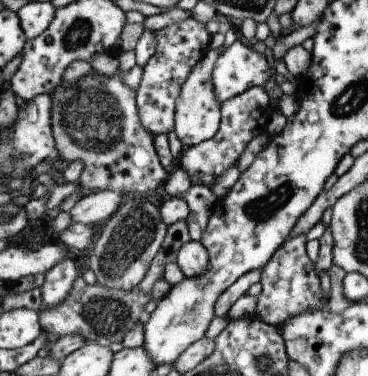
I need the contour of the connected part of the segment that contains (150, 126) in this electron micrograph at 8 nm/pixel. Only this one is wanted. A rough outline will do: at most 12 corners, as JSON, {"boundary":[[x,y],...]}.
{"boundary":[[191,17],[154,31],[135,90],[149,134],[173,131],[182,83],[210,39]]}

